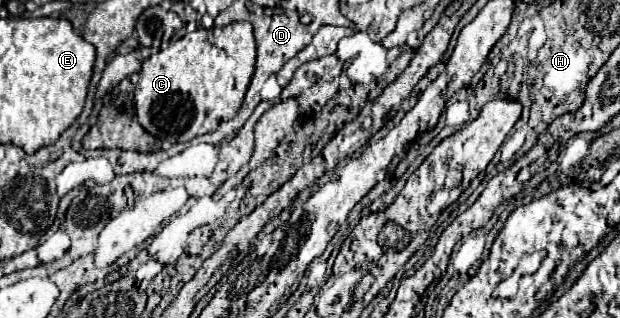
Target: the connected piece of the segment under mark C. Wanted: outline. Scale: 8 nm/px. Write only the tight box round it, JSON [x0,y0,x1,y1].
[135,22,255,142]

